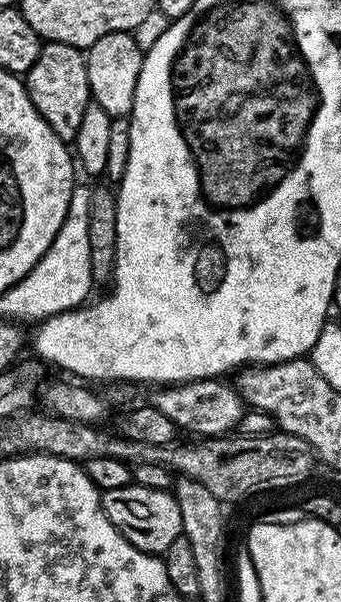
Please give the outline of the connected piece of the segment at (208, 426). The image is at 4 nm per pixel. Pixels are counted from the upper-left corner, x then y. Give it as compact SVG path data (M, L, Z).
M222 379L213 380L194 380L188 384L172 384L170 386L160 387L149 400L150 407L161 410L161 414L165 414L165 418L169 418L169 422L173 422L176 429L187 432L196 432L194 435L199 438L214 438L216 436L225 436L234 433L236 429L242 425L243 413L245 405L239 393L235 391L230 383L224 382Z

